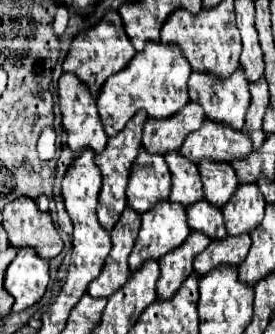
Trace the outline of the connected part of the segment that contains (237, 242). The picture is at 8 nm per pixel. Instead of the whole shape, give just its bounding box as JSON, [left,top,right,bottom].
[193,234,251,278]

